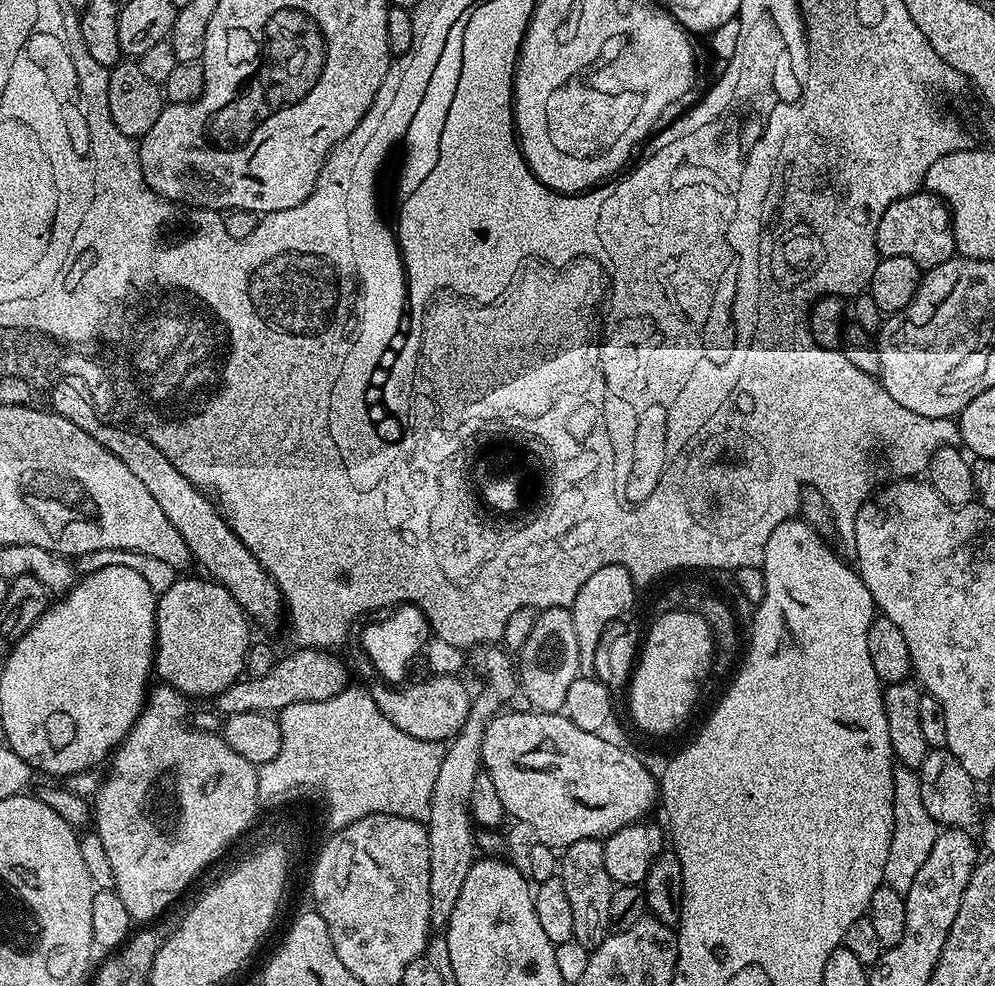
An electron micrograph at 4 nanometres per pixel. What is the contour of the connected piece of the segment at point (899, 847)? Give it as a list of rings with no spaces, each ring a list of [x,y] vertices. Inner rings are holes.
[[[896,766],[892,769],[894,778],[894,830],[890,838],[890,854],[886,854],[886,866],[884,867],[884,883],[889,884],[901,894],[910,890],[914,883],[914,874],[922,870],[926,863],[926,857],[934,847],[934,838],[938,831],[938,825],[934,818],[926,810],[922,803],[922,782],[917,769]]]

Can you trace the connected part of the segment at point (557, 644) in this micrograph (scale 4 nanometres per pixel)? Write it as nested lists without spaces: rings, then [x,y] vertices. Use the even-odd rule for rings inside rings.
[[[546,608],[540,612],[538,622],[526,646],[518,653],[520,674],[518,684],[523,699],[538,712],[560,712],[566,702],[566,693],[570,685],[580,674],[580,651],[578,650],[578,630],[574,630],[574,618],[571,608]]]

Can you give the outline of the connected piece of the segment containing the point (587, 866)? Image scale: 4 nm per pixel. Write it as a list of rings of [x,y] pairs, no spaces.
[[[599,839],[579,840],[563,849],[560,856],[560,881],[566,886],[566,895],[574,914],[574,934],[572,938],[582,946],[594,949],[610,934],[610,898],[614,887],[610,874],[606,874],[604,845]]]

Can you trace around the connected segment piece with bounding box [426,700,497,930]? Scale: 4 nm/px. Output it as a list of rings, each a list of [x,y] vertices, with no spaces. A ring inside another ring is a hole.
[[[484,700],[472,704],[460,731],[447,741],[442,766],[438,766],[438,778],[434,778],[434,794],[428,806],[426,827],[430,846],[430,922],[436,930],[447,929],[458,894],[462,894],[462,886],[466,883],[466,874],[470,874],[470,866],[478,859],[474,821],[468,803],[474,790],[474,778],[478,778],[482,770],[482,738],[486,738],[488,723],[496,716],[496,704],[484,704]]]

